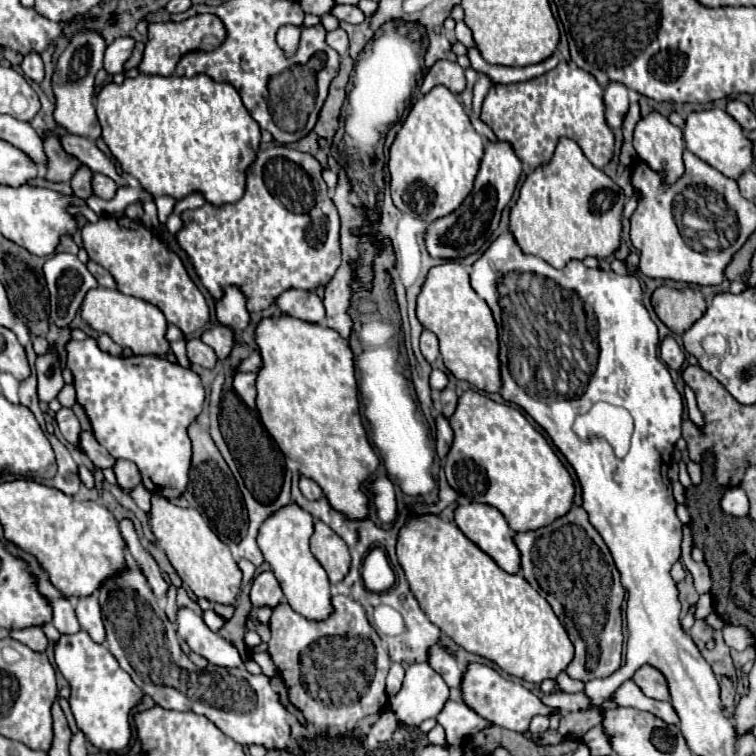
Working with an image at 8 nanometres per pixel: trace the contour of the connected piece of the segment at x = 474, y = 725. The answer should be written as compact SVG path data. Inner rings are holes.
M446 701L444 709L436 715L436 721L446 729L446 741L448 745L458 745L464 741L464 737L484 729L488 721L480 719L472 709L464 707L460 701Z

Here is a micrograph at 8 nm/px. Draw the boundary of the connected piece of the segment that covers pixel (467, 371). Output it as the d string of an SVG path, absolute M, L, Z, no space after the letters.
M446 261L428 271L416 301L416 317L424 329L432 331L440 341L444 365L456 379L464 379L480 391L500 391L498 331L488 305L472 291L468 271L454 261Z

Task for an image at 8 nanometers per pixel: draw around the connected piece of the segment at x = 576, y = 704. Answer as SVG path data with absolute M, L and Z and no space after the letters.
M556 693L556 695L546 695L544 703L548 707L560 709L562 713L568 711L578 711L578 709L588 709L588 697L584 693Z

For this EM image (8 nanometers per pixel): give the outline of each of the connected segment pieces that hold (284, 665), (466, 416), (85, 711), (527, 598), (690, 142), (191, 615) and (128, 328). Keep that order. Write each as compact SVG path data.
M332 595L332 613L322 621L310 621L298 615L286 601L278 603L270 617L268 655L274 661L286 689L290 703L302 711L308 723L318 727L340 727L368 715L378 715L388 703L386 675L390 671L390 657L384 651L378 633L368 623L366 611L360 603L346 595Z
M464 391L458 399L454 415L448 419L454 431L454 443L446 457L446 479L458 495L496 507L508 521L512 531L532 531L552 523L556 517L568 513L574 499L574 483L558 455L548 441L528 423L528 419L510 404L496 403L478 391Z
M84 629L74 635L60 635L54 647L54 659L60 673L70 683L70 707L86 741L106 753L124 751L132 739L130 713L142 703L144 691L118 665L108 647L92 641Z
M410 513L404 527L400 529L396 555L408 579L410 591L420 603L422 611L442 633L452 637L456 645L470 653L482 655L494 661L502 671L536 685L540 685L544 679L558 677L572 661L574 647L548 601L540 597L522 575L510 575L502 571L482 549L466 539L456 523L444 521L432 513Z
M708 109L688 115L686 129L684 129L684 141L686 149L692 151L696 157L718 169L722 175L730 179L738 179L746 169L750 169L754 157L752 157L752 141L744 135L742 127L732 119L724 109Z
M180 607L178 609L178 635L188 643L188 647L206 657L210 663L218 667L238 667L242 665L242 659L238 651L224 641L218 633L212 633L204 619L196 615L192 609Z
M94 287L86 293L82 301L82 319L98 333L110 335L118 345L132 349L134 355L160 355L164 357L170 349L168 341L164 339L166 333L166 319L162 311L142 299L130 297L120 293L118 289L106 289L106 287Z

